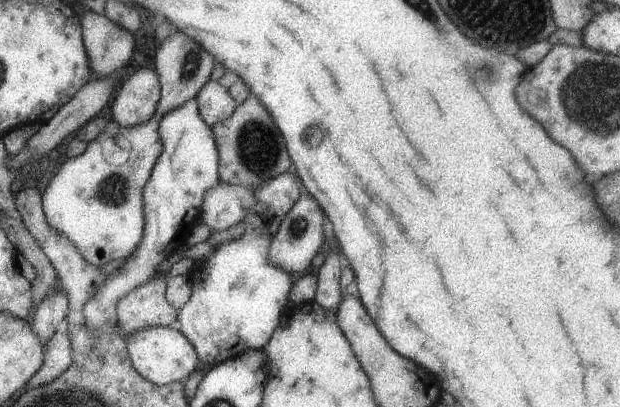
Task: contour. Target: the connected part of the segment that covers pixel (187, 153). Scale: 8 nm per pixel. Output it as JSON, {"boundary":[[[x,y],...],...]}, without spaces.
{"boundary":[[[196,97],[188,99],[187,102],[182,103],[180,106],[165,114],[157,126],[157,131],[160,142],[162,143],[162,150],[154,163],[149,179],[143,186],[142,210],[144,213],[144,226],[141,239],[138,239],[137,245],[133,248],[133,251],[128,253],[120,266],[102,281],[102,284],[97,288],[97,291],[94,291],[91,297],[85,300],[82,307],[82,317],[86,320],[84,326],[91,332],[95,332],[96,330],[109,332],[117,325],[117,302],[133,288],[143,285],[151,277],[162,275],[159,270],[161,261],[186,244],[189,231],[199,218],[198,213],[202,204],[204,191],[215,187],[219,182],[217,171],[218,155],[214,137],[211,128],[199,115]]]}

